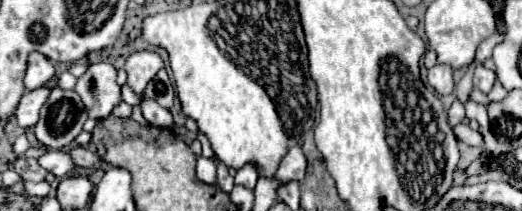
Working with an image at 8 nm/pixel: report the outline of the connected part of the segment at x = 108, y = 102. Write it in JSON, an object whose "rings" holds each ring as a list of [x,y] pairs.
{"rings":[[[94,63],[78,79],[74,91],[82,97],[88,117],[106,119],[120,103],[120,85],[116,83],[116,67],[110,63]]]}

